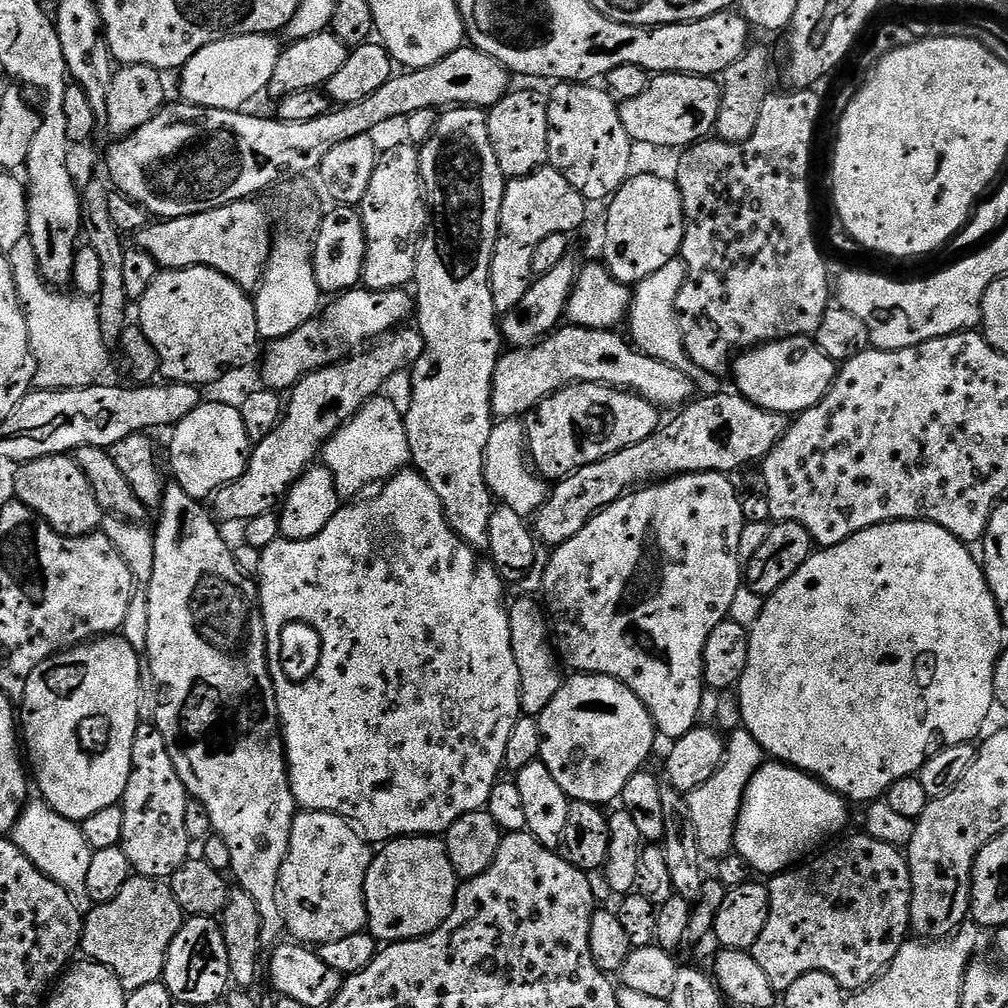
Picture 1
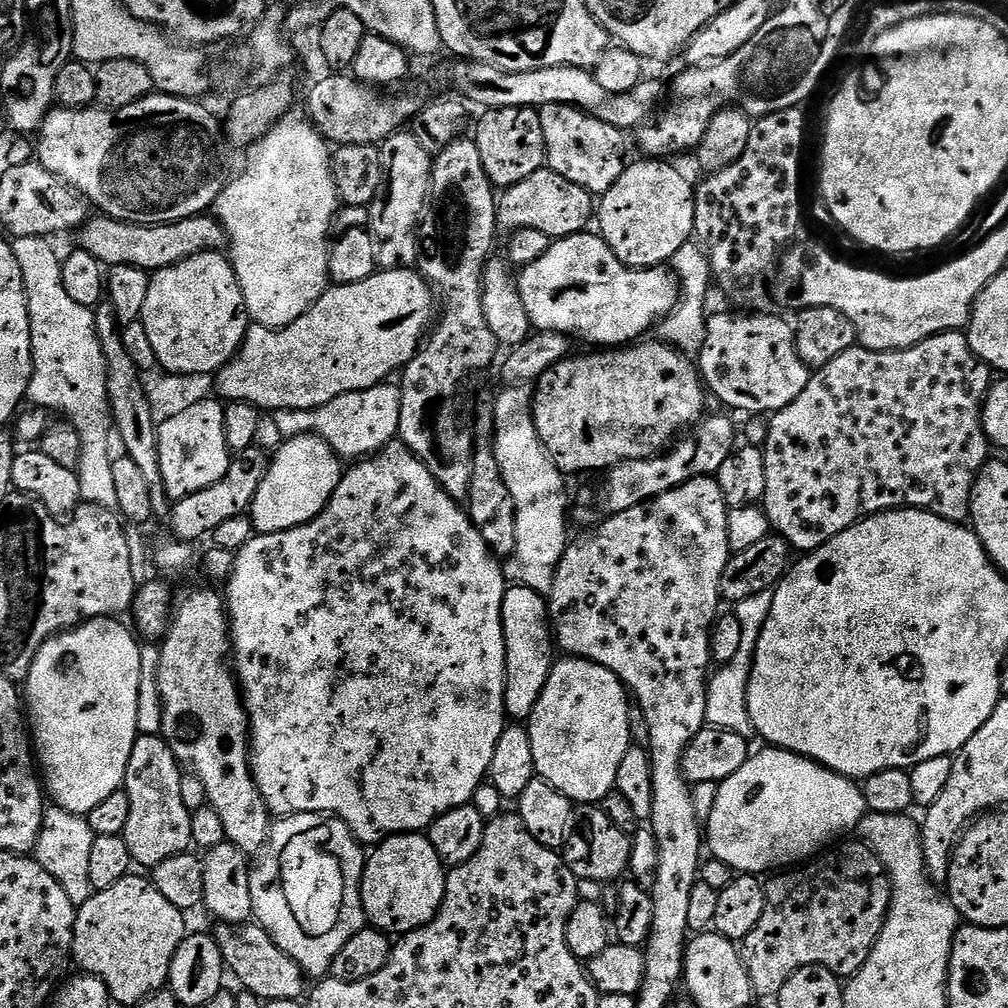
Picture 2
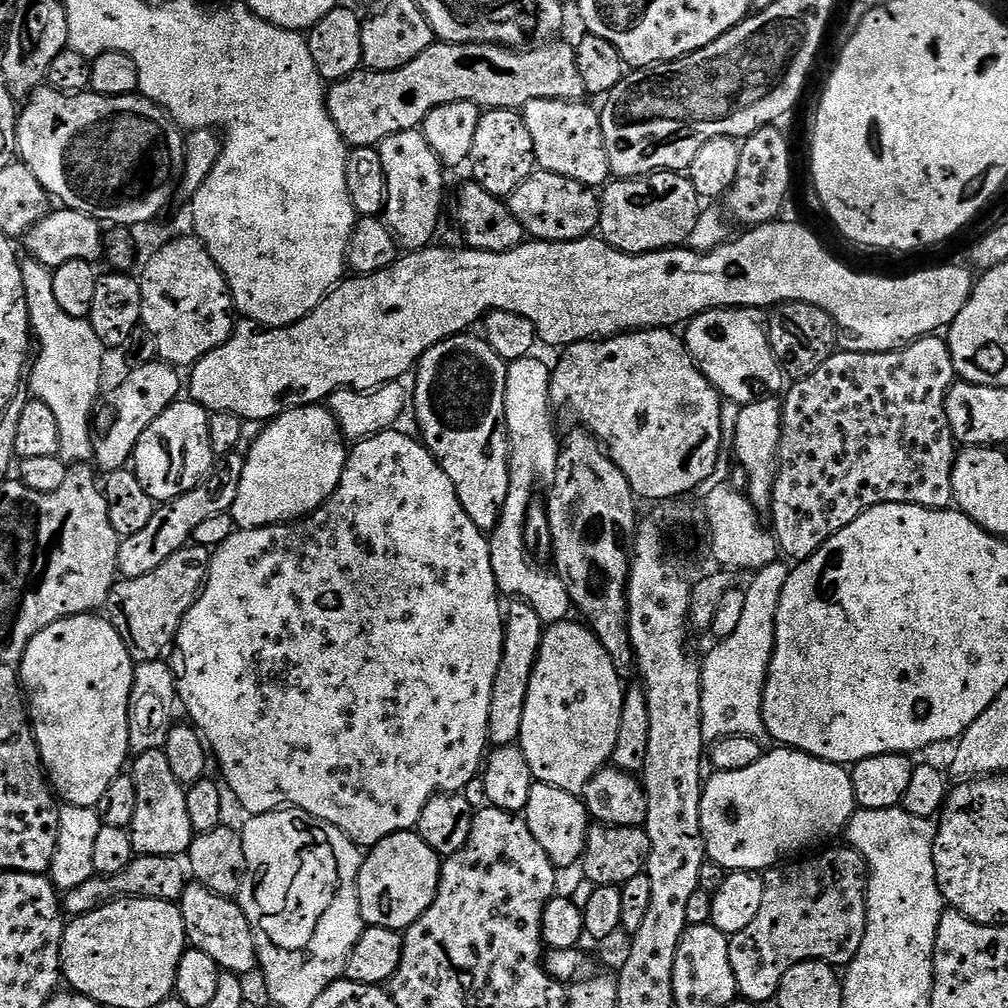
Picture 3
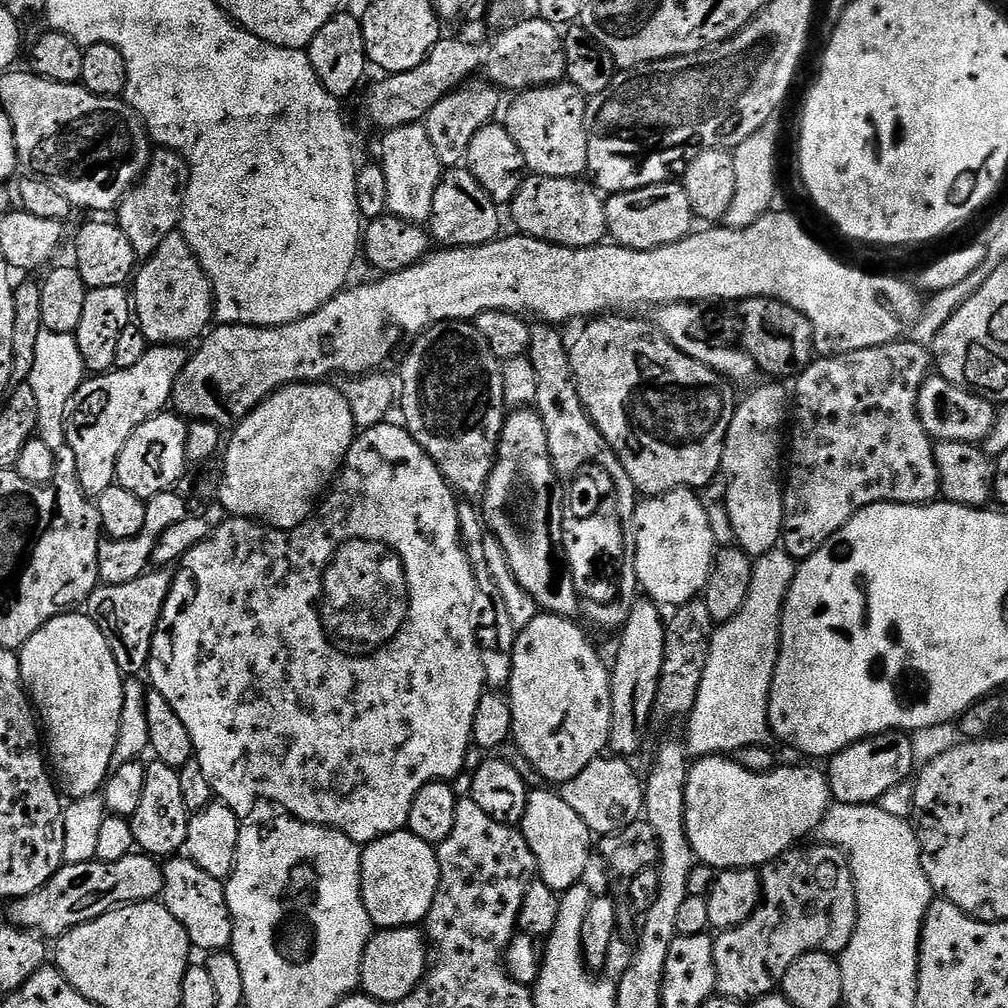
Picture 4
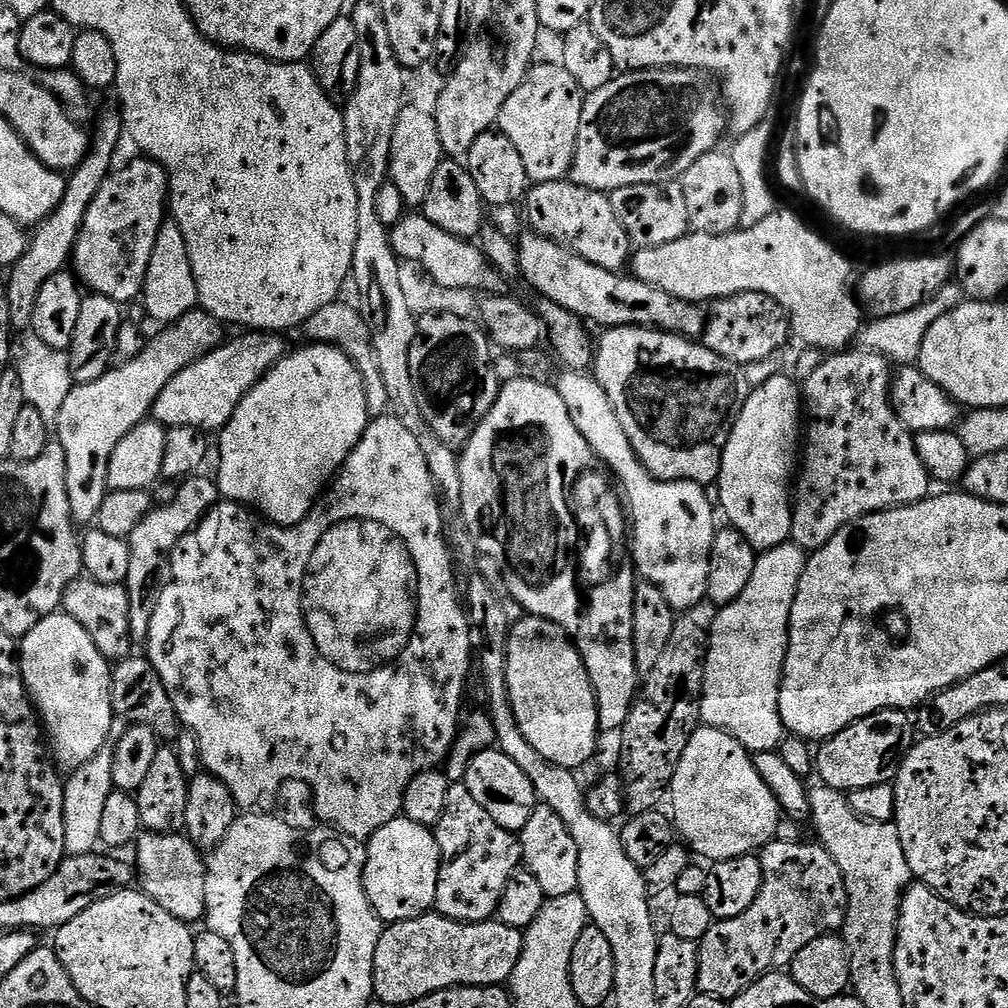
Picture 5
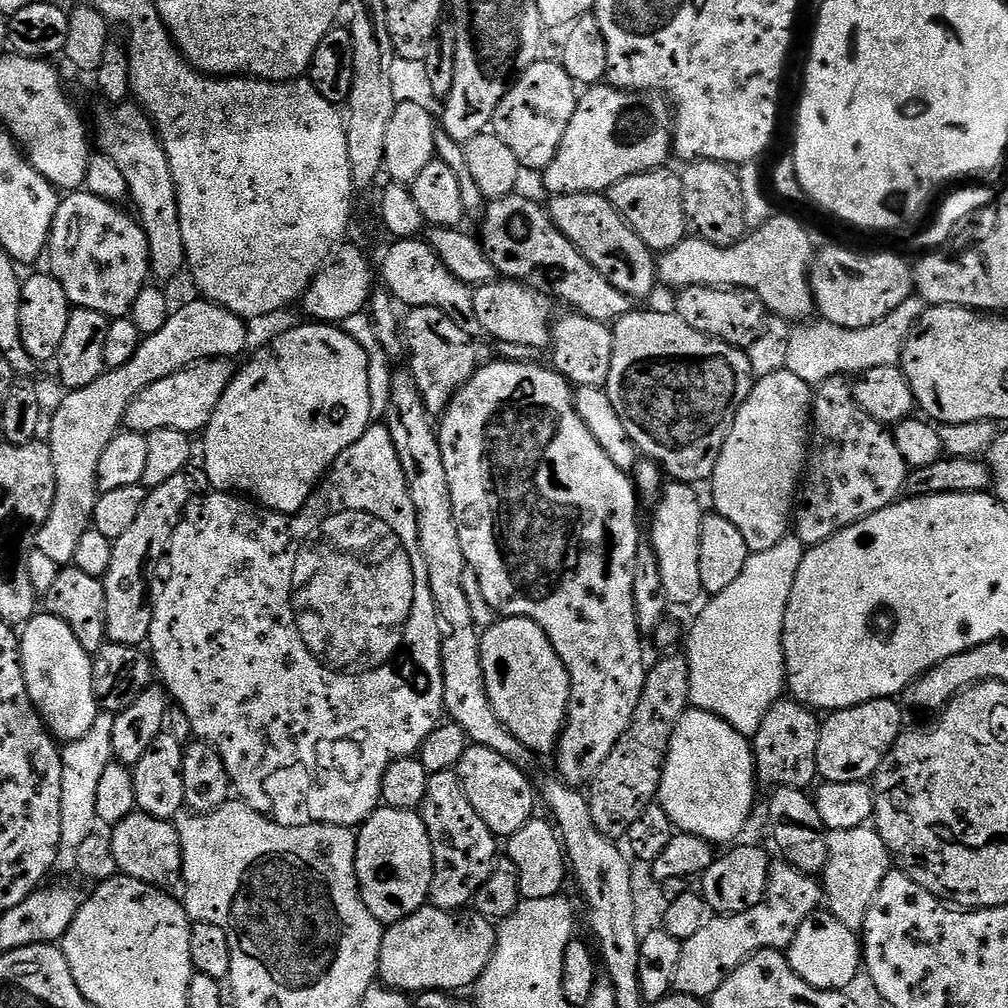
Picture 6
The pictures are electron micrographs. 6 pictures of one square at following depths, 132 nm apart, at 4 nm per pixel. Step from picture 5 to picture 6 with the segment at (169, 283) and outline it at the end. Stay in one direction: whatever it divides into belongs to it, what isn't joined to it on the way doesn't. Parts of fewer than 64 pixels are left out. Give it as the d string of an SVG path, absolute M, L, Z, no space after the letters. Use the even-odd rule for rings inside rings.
M125 102L115 109L116 120L108 120L100 128L99 151L109 156L115 166L118 166L126 182L128 183L128 195L131 203L136 203L134 209L140 225L144 227L144 233L148 239L148 254L150 257L150 272L153 277L160 280L172 280L186 268L186 246L182 246L182 222L178 214L178 198L174 178L170 174L170 162L166 158L166 150L160 141L160 135L148 113L143 108L132 102Z

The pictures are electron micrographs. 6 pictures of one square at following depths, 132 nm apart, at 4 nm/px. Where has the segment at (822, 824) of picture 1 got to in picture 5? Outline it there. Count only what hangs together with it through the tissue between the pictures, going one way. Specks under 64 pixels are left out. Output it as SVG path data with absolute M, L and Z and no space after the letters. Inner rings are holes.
M707 726L697 727L696 731L692 733L691 738L686 742L686 750L682 750L682 758L676 767L676 773L670 785L670 800L672 796L672 812L674 817L674 828L677 833L684 835L684 840L697 852L700 856L708 862L715 862L717 860L729 860L730 858L738 858L739 856L747 856L755 853L757 850L769 844L770 841L777 839L780 828L780 816L782 817L782 809L780 803L776 801L776 796L768 789L768 784L760 777L758 770L752 764L752 756L747 748L744 748L727 732L718 730L717 728L709 728Z

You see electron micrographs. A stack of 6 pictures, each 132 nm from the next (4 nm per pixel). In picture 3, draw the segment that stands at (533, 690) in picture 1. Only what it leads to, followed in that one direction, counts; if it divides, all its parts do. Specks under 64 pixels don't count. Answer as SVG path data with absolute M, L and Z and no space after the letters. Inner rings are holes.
M519 602L509 604L512 605L509 608L507 605L506 608L504 653L502 662L498 666L498 674L494 678L494 694L490 710L490 740L496 746L513 743L519 737L522 726L522 710L526 710L526 694L546 627L529 604Z

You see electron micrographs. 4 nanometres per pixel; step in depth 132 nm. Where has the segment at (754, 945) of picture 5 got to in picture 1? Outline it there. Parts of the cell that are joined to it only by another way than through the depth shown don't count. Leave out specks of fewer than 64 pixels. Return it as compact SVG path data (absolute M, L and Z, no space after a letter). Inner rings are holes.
M860 834L860 836L852 836L849 840L842 841L833 852L828 852L825 856L819 856L817 855L799 866L793 866L787 872L771 877L770 883L767 885L768 921L758 938L758 942L750 949L752 957L756 959L758 966L762 966L762 970L766 970L773 988L777 990L787 990L794 982L798 982L798 978L802 978L802 974L810 974L811 972L830 974L840 983L840 987L845 990L867 988L891 966L898 954L898 950L910 936L910 925L912 923L912 874L908 865L907 855L899 847L876 841L874 837L867 834Z

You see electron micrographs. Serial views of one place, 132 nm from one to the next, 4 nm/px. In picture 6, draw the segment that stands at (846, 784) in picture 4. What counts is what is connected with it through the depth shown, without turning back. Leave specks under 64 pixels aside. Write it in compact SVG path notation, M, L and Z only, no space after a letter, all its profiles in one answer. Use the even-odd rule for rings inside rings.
M889 698L871 700L825 715L820 726L816 755L819 779L824 782L871 781L905 731L903 714L905 715L901 705L895 699Z

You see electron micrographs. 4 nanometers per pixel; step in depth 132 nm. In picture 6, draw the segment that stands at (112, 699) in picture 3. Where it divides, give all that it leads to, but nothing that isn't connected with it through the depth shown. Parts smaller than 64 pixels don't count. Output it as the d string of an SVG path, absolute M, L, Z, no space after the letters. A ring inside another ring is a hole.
M37 614L23 625L19 637L26 690L40 717L48 725L48 731L60 742L80 740L90 734L90 728L102 709L94 694L93 657L82 650L82 642L74 638L74 630L70 630L70 626L66 626L60 618Z

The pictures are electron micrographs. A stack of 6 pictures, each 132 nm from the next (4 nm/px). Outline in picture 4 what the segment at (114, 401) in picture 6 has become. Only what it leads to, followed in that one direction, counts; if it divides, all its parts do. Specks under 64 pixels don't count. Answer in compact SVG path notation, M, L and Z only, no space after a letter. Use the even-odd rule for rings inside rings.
M178 344L149 347L135 366L93 375L85 379L76 391L74 407L67 422L66 446L74 450L78 482L85 496L101 496L107 488L116 484L118 454L122 454L126 438L130 438L130 434L134 434L142 422L152 416L159 416L169 407L178 374L182 374L190 355L189 349L186 349Z

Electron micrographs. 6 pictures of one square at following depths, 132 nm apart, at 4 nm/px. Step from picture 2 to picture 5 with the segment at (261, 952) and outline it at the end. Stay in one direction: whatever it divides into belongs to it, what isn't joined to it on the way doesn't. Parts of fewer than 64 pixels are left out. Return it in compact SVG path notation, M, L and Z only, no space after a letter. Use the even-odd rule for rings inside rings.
M175 832L141 835L135 848L134 864L138 869L138 880L144 883L141 884L143 891L180 920L203 921L208 910L206 906L208 870L201 849L193 844L187 835Z

